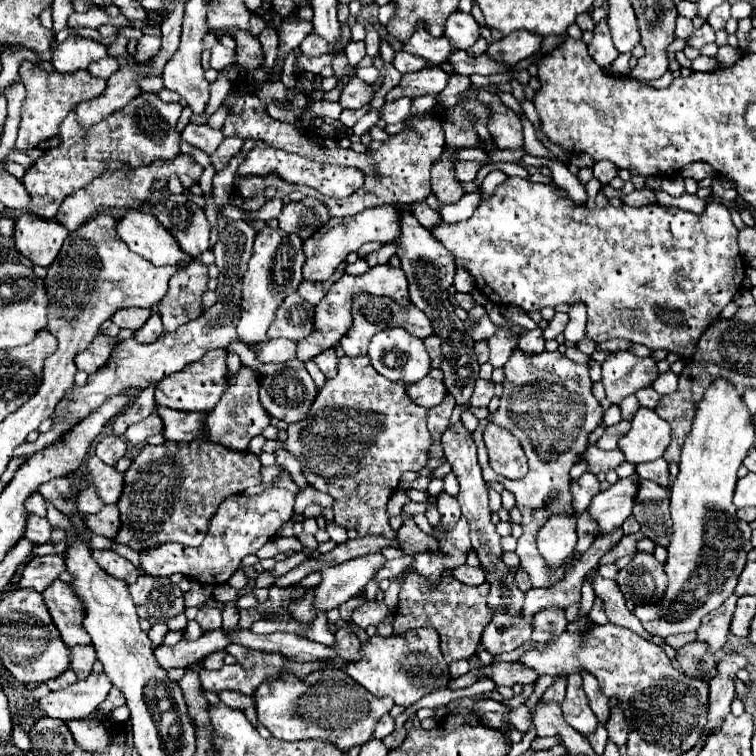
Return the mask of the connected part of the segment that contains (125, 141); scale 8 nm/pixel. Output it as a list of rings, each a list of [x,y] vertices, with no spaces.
[[[141,92],[125,108],[113,112],[99,124],[83,128],[73,110],[67,114],[65,122],[59,126],[61,144],[57,148],[45,150],[43,156],[23,174],[21,184],[31,194],[29,210],[35,216],[51,220],[57,214],[61,202],[85,188],[95,176],[113,170],[133,170],[139,166],[153,164],[155,160],[171,160],[179,154],[181,134],[177,132],[177,120],[181,116],[181,104],[161,102],[153,92]]]

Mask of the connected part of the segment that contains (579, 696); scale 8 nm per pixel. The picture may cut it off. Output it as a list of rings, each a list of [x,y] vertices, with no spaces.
[[[569,674],[567,676],[567,696],[561,702],[561,710],[565,716],[565,722],[573,726],[581,734],[591,734],[597,728],[597,716],[587,704],[585,690],[581,688],[581,676]]]

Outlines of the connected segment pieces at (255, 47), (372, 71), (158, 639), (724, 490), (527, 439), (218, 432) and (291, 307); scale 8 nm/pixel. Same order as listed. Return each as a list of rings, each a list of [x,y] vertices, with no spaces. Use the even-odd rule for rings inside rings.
[[[233,28],[231,32],[237,42],[237,64],[247,70],[259,68],[263,64],[263,50],[261,50],[259,40],[255,36],[239,32],[237,28]]]
[[[373,65],[369,67],[357,68],[356,76],[364,82],[372,85],[379,77],[379,71]]]
[[[155,624],[151,630],[149,630],[149,640],[153,642],[153,648],[159,648],[163,644],[163,638],[165,634],[169,632],[167,624]]]
[[[717,378],[707,392],[703,394],[703,400],[697,404],[693,428],[689,436],[683,442],[681,448],[681,460],[679,460],[679,474],[671,486],[671,518],[673,518],[673,532],[671,532],[671,544],[667,548],[667,564],[665,572],[669,576],[669,586],[665,592],[665,598],[659,604],[653,606],[637,606],[635,616],[641,620],[645,630],[651,636],[669,636],[669,634],[681,634],[681,632],[695,632],[701,624],[701,618],[709,614],[711,610],[719,608],[727,596],[733,594],[737,578],[747,562],[749,552],[749,524],[739,522],[737,508],[733,506],[733,492],[737,484],[737,470],[747,456],[747,450],[755,442],[753,432],[753,416],[747,410],[743,398],[739,392],[729,384],[729,380]]]
[[[515,350],[509,358],[509,362],[503,366],[505,382],[503,382],[503,396],[497,412],[487,416],[489,422],[495,422],[507,430],[513,430],[513,436],[519,438],[527,460],[529,460],[529,472],[523,480],[505,480],[503,476],[495,474],[487,462],[487,450],[483,444],[483,430],[487,426],[477,426],[473,432],[473,442],[477,444],[477,456],[481,464],[483,478],[487,484],[501,482],[507,490],[511,490],[517,498],[517,508],[523,514],[523,536],[517,544],[517,554],[521,558],[521,568],[529,572],[533,588],[551,588],[565,576],[565,568],[577,560],[577,552],[561,566],[561,568],[549,568],[545,564],[545,558],[539,554],[535,546],[535,536],[539,528],[545,524],[549,516],[567,514],[573,516],[573,496],[571,496],[571,478],[569,470],[573,464],[581,460],[581,452],[587,448],[589,434],[601,424],[603,408],[599,400],[591,392],[591,378],[589,378],[589,366],[587,364],[575,364],[569,358],[561,356],[559,351],[549,352],[544,350],[541,354],[523,354],[521,350]],[[559,492],[559,500],[545,502],[547,494]]]
[[[243,366],[239,370],[239,374],[231,380],[231,384],[227,386],[219,404],[213,408],[213,412],[207,414],[205,437],[210,442],[219,443],[227,448],[233,448],[233,450],[247,450],[251,438],[261,434],[267,426],[269,426],[269,416],[259,402],[257,372]]]
[[[297,292],[289,294],[277,310],[277,318],[269,328],[269,338],[303,340],[313,332],[313,318],[315,308]]]

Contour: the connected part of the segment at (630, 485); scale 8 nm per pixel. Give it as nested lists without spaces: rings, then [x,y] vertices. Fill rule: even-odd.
[[[623,478],[617,480],[613,486],[609,486],[607,490],[599,492],[591,506],[591,518],[599,522],[601,534],[611,532],[613,528],[621,526],[625,522],[625,518],[631,516],[633,510],[633,496],[637,496],[637,478]]]

